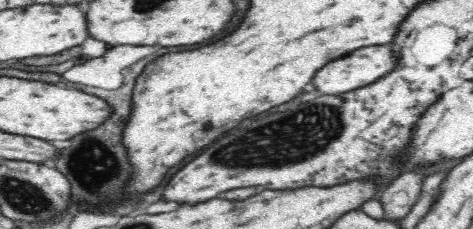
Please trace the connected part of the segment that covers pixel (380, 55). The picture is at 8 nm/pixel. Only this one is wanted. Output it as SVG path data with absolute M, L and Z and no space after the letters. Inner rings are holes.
M366 46L338 62L330 62L330 66L318 72L314 86L324 96L348 94L356 88L362 90L362 86L368 86L392 72L396 62L398 58L390 46Z

